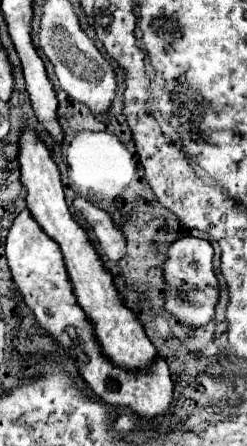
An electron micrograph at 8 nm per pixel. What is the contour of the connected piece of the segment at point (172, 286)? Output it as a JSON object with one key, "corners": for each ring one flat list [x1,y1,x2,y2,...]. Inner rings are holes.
{"corners":[[186,235,186,237,170,243,168,255,164,259,164,285,166,285,164,311,168,311,180,325,186,325,190,329,204,327,214,319,214,307,218,303,220,287,218,287,218,279,214,275,212,257,214,257,214,251,208,241],[182,285,188,289,186,299,178,297,178,289]]}

